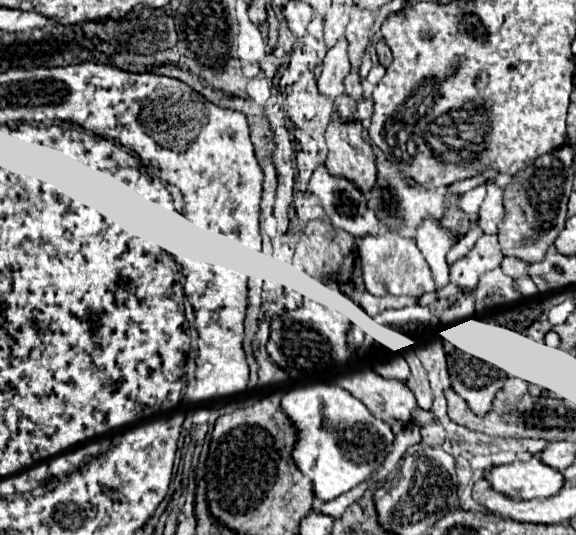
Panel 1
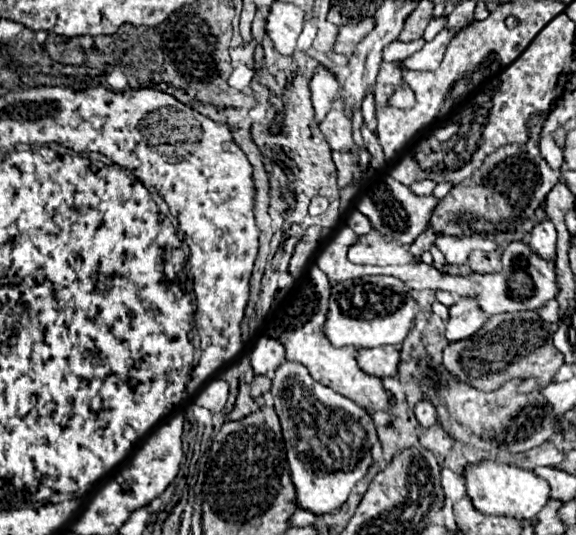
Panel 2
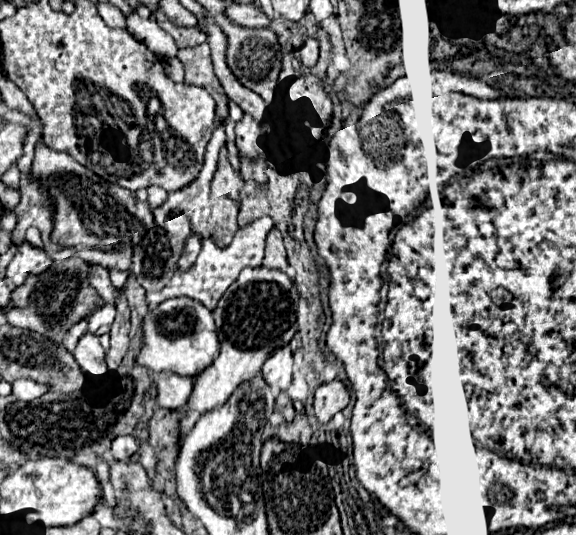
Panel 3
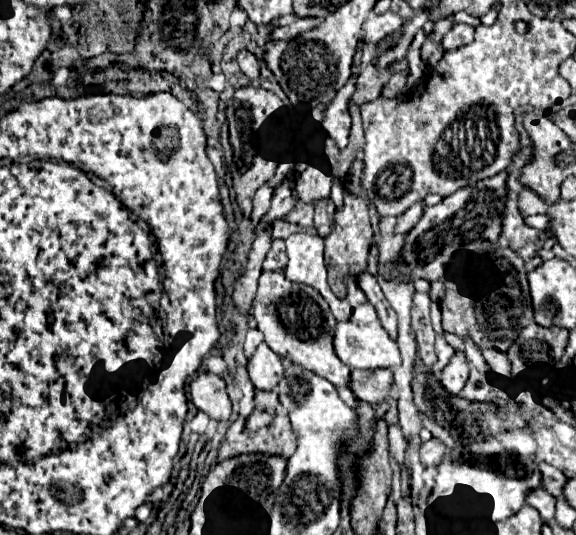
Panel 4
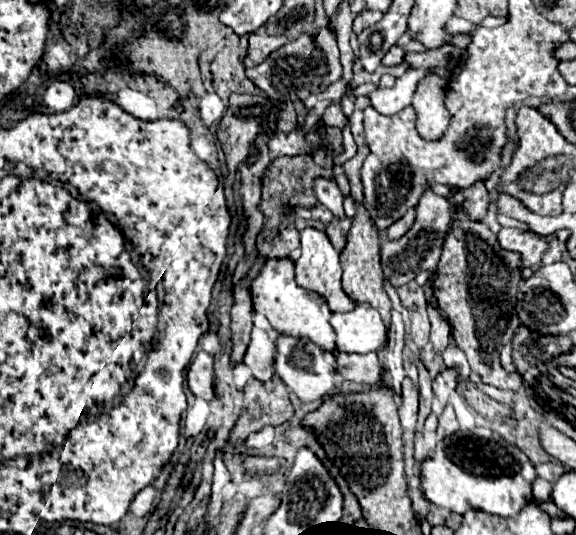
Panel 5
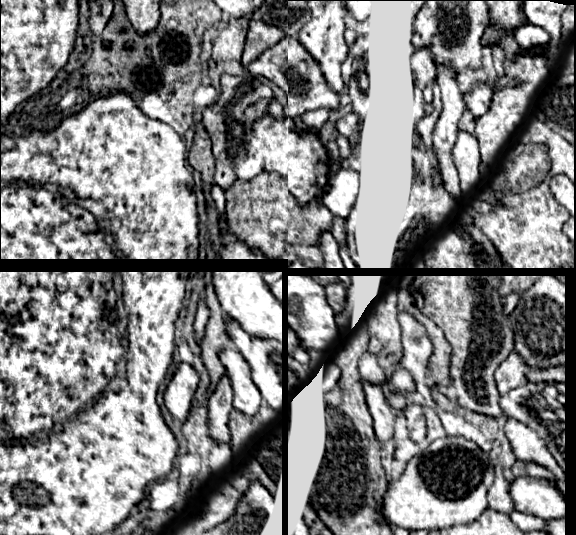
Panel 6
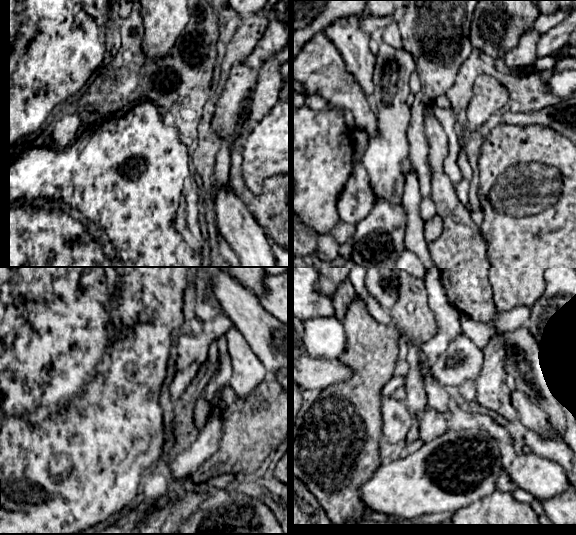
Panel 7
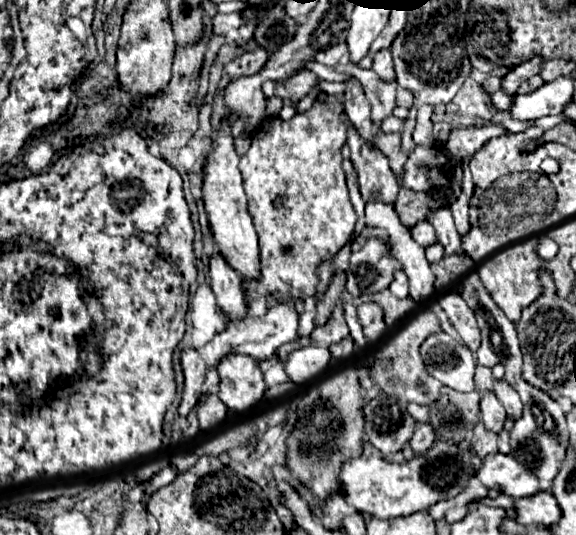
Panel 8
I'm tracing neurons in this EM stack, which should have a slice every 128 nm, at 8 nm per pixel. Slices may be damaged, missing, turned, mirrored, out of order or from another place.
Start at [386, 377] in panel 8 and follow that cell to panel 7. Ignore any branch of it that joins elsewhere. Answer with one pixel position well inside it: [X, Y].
[438, 398]

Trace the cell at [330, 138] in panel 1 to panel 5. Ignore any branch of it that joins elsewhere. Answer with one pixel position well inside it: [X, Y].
[363, 278]

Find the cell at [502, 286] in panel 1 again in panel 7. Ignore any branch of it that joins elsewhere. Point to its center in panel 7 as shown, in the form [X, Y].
[434, 424]

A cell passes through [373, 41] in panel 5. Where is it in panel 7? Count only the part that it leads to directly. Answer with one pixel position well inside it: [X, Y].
[385, 156]

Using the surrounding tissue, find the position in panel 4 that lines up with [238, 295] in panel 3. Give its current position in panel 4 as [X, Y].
[316, 299]

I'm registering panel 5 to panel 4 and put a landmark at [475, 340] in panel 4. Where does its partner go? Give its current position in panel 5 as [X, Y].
[468, 328]

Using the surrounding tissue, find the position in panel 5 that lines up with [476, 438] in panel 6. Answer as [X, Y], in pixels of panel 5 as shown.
[494, 430]

